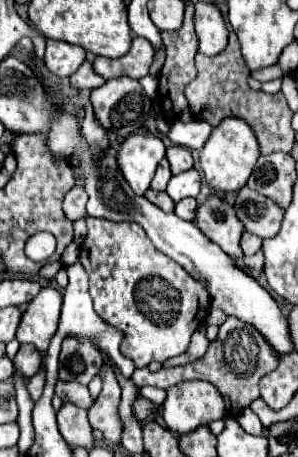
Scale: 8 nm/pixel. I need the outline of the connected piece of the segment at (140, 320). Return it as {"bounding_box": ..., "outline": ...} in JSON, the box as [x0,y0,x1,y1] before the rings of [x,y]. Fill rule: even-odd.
{"bounding_box":[80,218,210,368],"outline":[[[86,218],[88,234],[80,246],[80,264],[90,278],[90,296],[94,310],[100,318],[124,332],[120,352],[134,362],[136,368],[144,368],[150,362],[164,362],[180,356],[190,344],[190,336],[206,322],[210,310],[208,286],[192,278],[180,264],[158,252],[148,240],[144,228],[136,222],[108,222],[104,218]]]}

